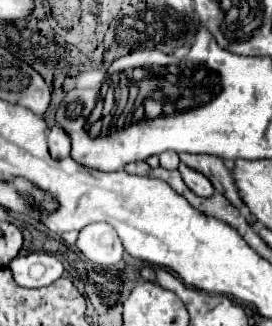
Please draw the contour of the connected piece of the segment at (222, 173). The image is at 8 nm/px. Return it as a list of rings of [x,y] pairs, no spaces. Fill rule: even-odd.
[[[181,153],[179,157],[181,157],[181,161],[183,161],[187,167],[203,173],[203,175],[213,183],[215,191],[221,193],[227,201],[231,201],[233,207],[237,207],[237,209],[245,207],[245,203],[243,203],[243,199],[241,199],[241,195],[239,195],[239,189],[237,189],[237,185],[235,185],[235,179],[233,179],[233,175],[231,175],[231,169],[225,167],[225,163],[223,163],[219,157],[189,155],[189,153]]]

